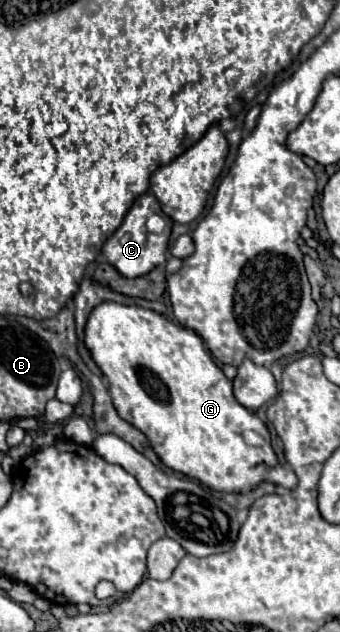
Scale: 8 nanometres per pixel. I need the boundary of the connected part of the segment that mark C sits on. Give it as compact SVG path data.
M143 193L139 195L131 209L127 211L123 223L119 225L119 229L107 239L107 243L103 245L103 255L109 259L109 263L123 273L123 277L139 277L143 273L149 273L151 269L155 269L157 265L165 263L165 253L167 253L167 245L169 245L169 233L171 233L171 225L167 225L167 229L161 235L153 235L147 231L145 221L149 215L161 215L165 217L165 213L161 211L161 205L157 201L157 197L153 193Z

